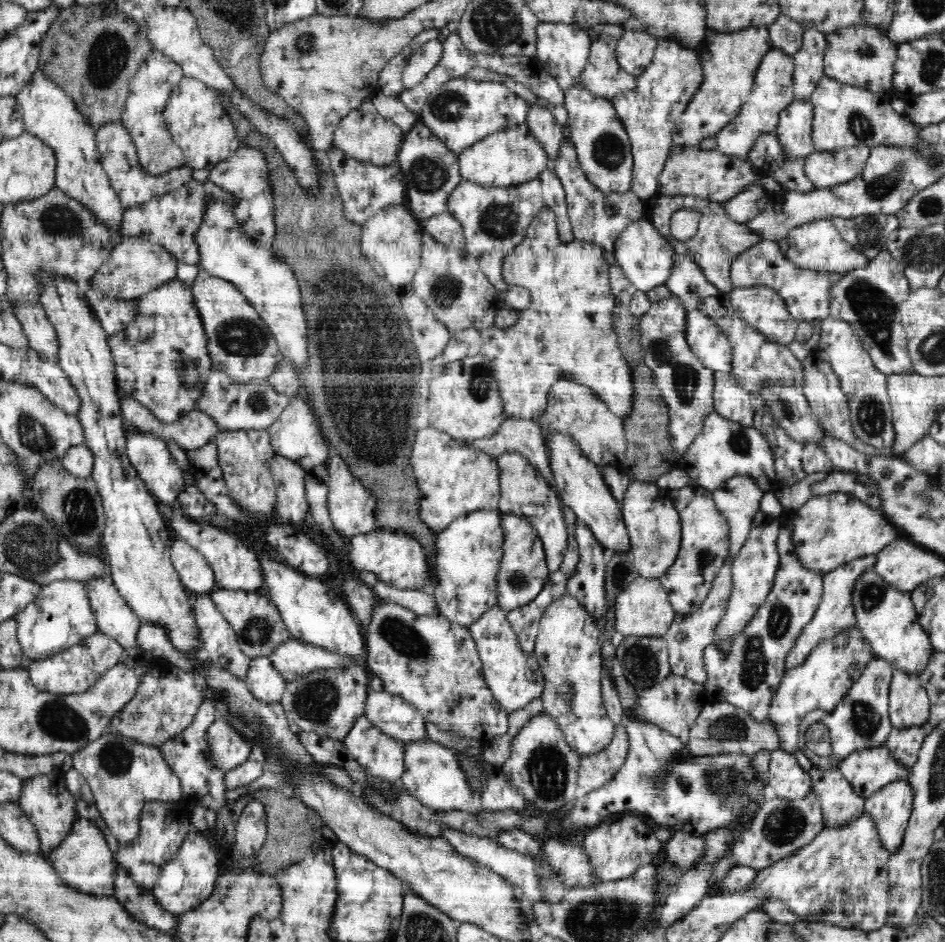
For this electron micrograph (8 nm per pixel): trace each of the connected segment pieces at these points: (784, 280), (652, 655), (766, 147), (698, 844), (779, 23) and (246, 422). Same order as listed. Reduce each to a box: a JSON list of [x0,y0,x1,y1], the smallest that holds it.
[[730,240,843,321],[615,637,672,689],[748,132,814,192],[665,831,704,869],[765,14,805,58],[196,372,290,433]]

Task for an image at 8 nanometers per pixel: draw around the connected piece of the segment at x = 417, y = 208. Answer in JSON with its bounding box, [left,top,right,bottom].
[398,120,463,222]

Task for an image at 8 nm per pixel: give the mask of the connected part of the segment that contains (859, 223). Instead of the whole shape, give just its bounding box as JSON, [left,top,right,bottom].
[830,214,899,260]

